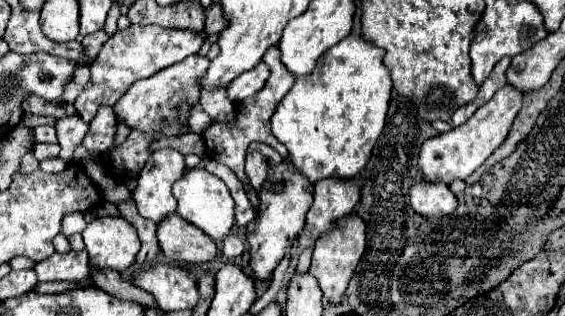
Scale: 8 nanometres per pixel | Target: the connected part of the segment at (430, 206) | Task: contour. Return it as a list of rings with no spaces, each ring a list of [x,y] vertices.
[[[415,183],[409,187],[409,203],[423,217],[445,217],[457,207],[457,197],[441,183]]]

